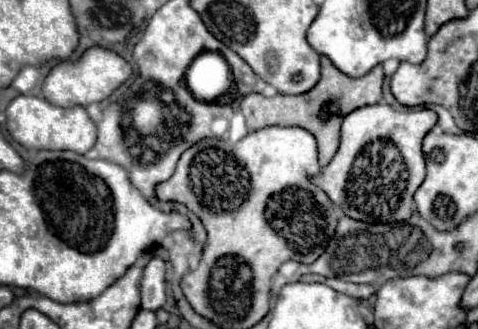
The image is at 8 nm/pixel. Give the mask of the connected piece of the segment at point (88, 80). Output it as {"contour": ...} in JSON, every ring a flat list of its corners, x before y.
{"contour":[[88,48,78,62,60,62,58,66,50,70,50,74,46,76,42,84,42,96,54,106,62,106,62,108,84,106,86,108,90,104,106,100,130,76,132,76,132,68,122,56,104,48]]}

